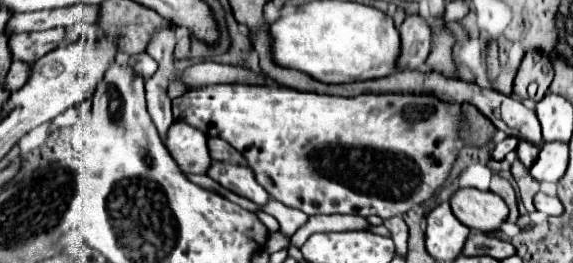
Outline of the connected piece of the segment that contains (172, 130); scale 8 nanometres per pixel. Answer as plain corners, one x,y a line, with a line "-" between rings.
183,121
169,127
165,145
183,173
205,173
213,163
207,151
207,135

